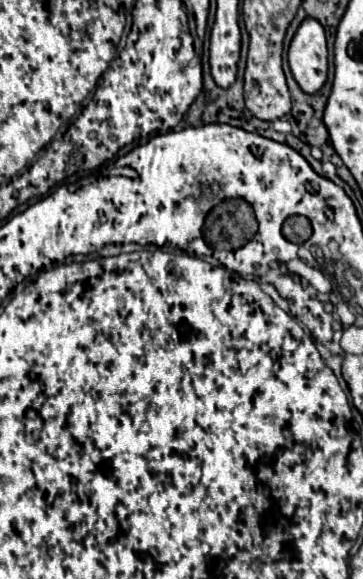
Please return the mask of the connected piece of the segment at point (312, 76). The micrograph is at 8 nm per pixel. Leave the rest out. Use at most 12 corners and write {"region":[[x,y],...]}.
{"region":[[306,19],[290,43],[288,63],[304,93],[328,79],[324,29]]}

